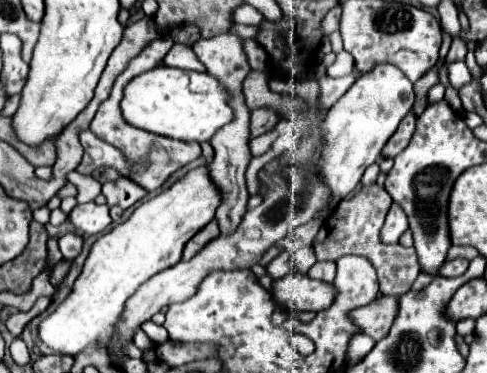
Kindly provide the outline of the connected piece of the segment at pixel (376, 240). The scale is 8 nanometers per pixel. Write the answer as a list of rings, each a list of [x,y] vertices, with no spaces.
[[[378,183],[362,185],[354,195],[342,199],[340,205],[334,209],[334,213],[330,217],[326,217],[312,247],[316,251],[318,261],[336,261],[348,253],[368,257],[378,271],[380,291],[384,295],[398,297],[398,295],[410,291],[414,279],[420,273],[420,263],[418,263],[418,255],[416,255],[414,247],[410,247],[410,249],[406,249],[402,245],[386,247],[380,241],[380,229],[382,229],[382,223],[384,223],[384,217],[386,217],[390,205],[392,205],[392,199],[382,185],[378,185]]]

